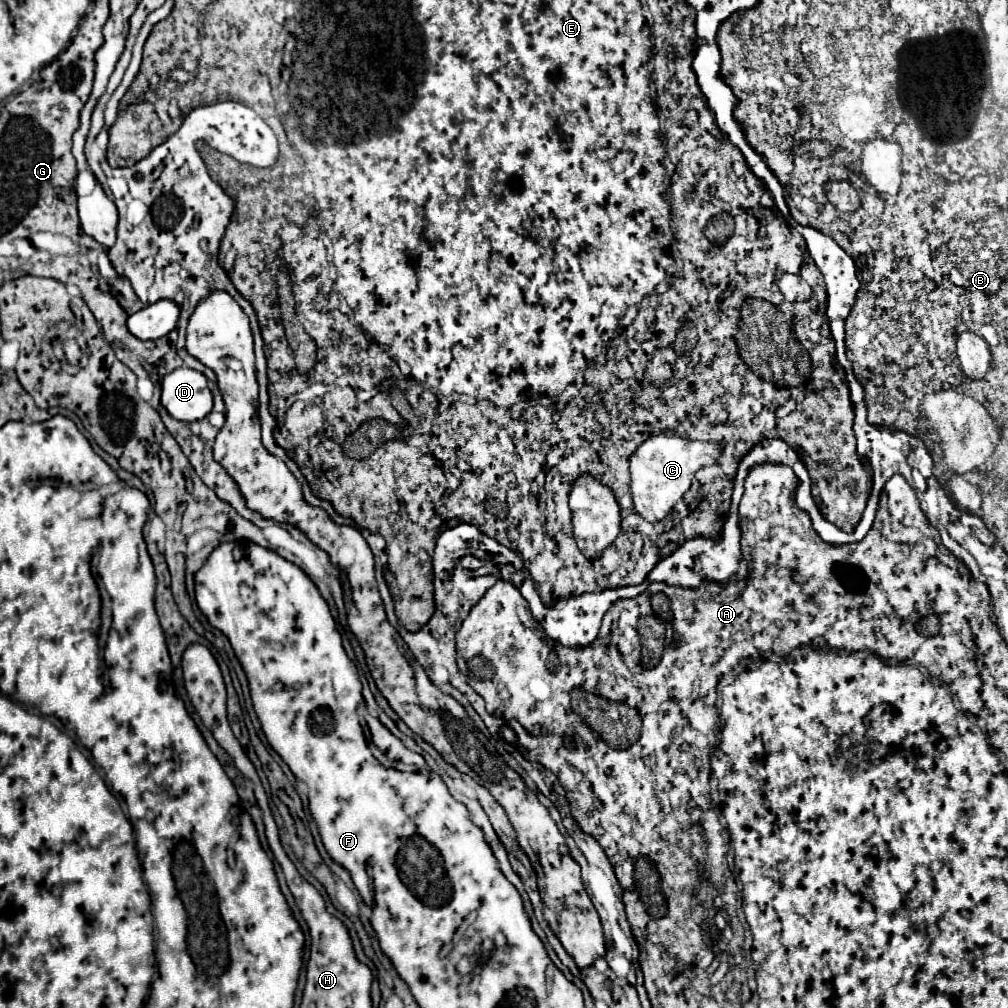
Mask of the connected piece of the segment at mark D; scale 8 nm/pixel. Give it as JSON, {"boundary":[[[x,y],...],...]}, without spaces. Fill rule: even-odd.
{"boundary":[[[181,366],[163,378],[161,404],[175,420],[195,422],[211,412],[213,394],[201,372]]]}

